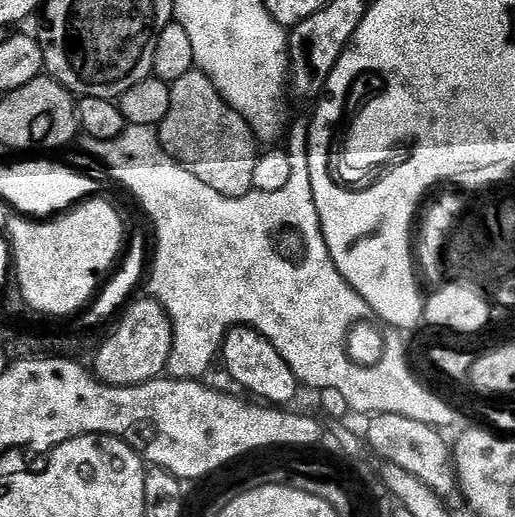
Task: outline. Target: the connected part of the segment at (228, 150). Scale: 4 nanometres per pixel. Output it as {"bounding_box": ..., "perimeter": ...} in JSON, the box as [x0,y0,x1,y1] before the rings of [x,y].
{"bounding_box":[158,68,260,197],"perimeter":[[[193,68],[171,85],[170,111],[158,126],[163,149],[223,197],[244,197],[253,191],[254,166],[260,149],[249,124],[224,103],[200,69]]]}

